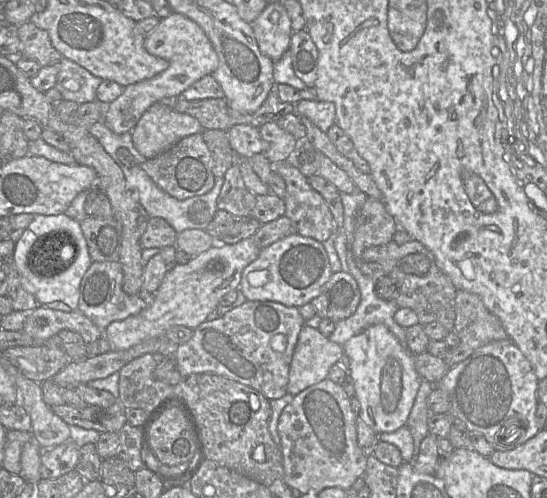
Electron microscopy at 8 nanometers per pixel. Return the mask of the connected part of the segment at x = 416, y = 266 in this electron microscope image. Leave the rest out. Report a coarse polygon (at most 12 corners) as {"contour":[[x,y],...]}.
{"contour":[[417,240],[365,249],[398,308],[453,330],[457,289]]}

